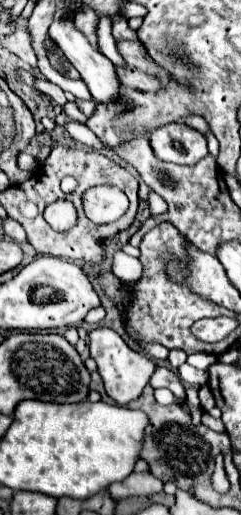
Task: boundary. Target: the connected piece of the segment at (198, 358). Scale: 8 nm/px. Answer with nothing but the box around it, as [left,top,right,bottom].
[186,353,217,370]

